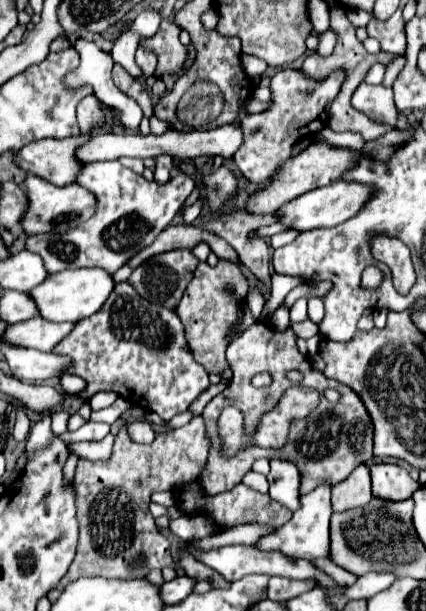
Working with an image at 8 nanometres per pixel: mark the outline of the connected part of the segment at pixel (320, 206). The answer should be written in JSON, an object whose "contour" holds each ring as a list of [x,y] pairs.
{"contour":[[[336,181],[328,187],[320,187],[320,189],[308,191],[304,195],[292,199],[290,203],[282,205],[278,209],[278,213],[282,215],[284,225],[298,229],[298,231],[310,231],[310,229],[318,229],[318,227],[336,227],[336,225],[348,221],[348,217],[352,217],[354,213],[360,213],[360,207],[364,207],[368,193],[372,193],[372,189],[368,189],[368,185],[356,185],[356,181]]]}

